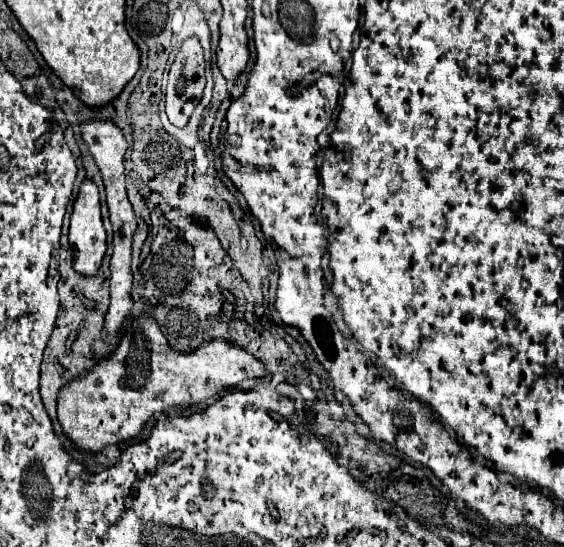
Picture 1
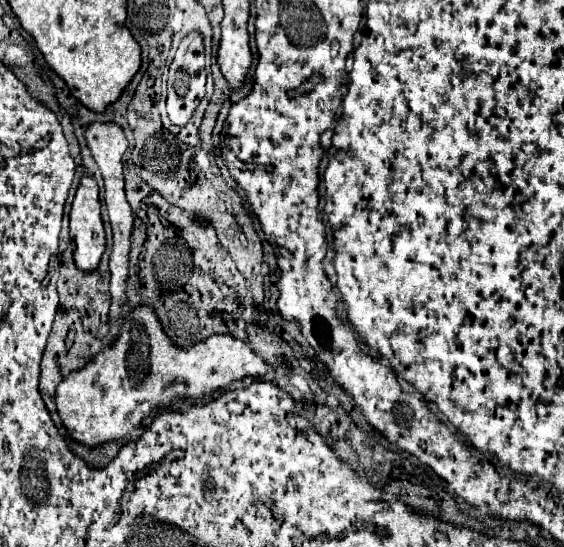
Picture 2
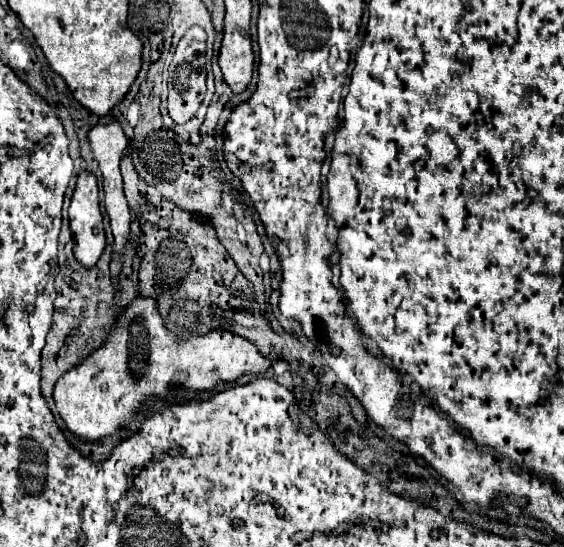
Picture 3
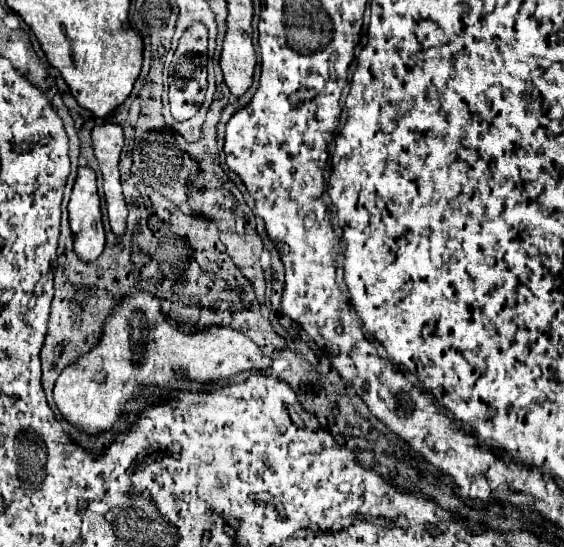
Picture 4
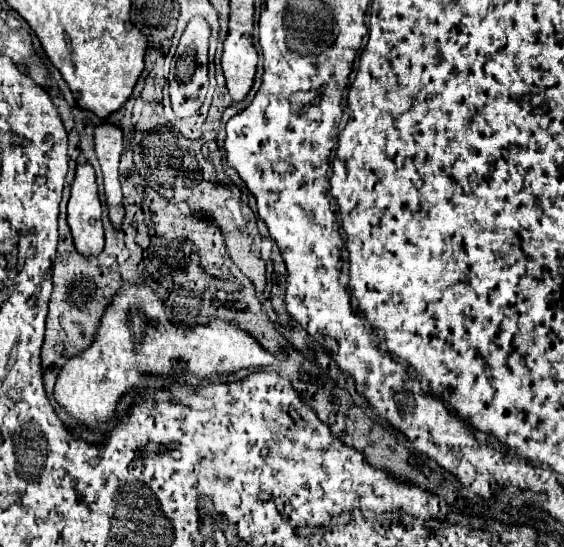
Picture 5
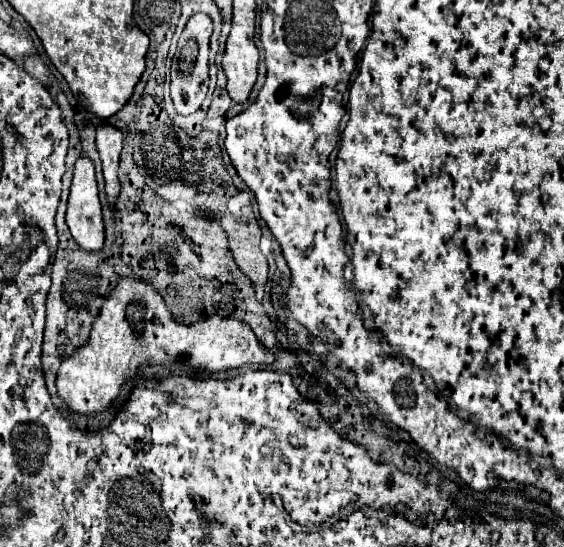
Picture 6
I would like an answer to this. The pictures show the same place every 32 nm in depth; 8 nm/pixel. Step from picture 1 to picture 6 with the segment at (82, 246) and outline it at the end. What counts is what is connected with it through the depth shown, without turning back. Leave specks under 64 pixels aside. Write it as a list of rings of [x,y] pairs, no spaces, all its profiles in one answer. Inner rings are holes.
[[[82,156],[76,162],[72,186],[68,194],[66,224],[74,240],[88,252],[98,252],[104,244],[104,220],[96,190],[94,164],[90,158]]]

